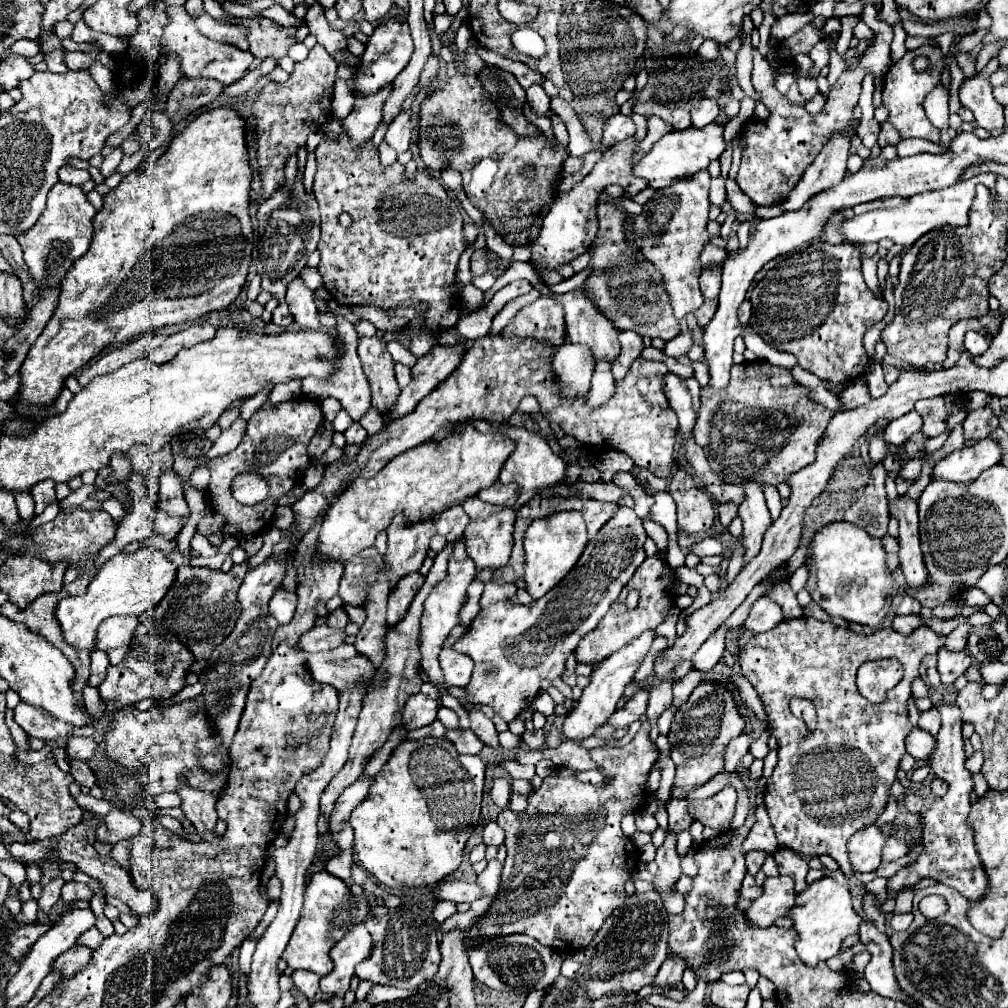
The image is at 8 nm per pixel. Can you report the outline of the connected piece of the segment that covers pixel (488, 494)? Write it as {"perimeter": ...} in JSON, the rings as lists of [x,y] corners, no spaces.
{"perimeter":[[[498,480],[490,488],[482,488],[478,492],[478,498],[490,504],[502,504],[510,500],[516,494],[516,484],[500,484]]]}

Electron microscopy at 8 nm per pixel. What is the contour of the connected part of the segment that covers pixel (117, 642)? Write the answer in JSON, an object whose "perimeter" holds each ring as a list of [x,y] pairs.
{"perimeter":[[[112,616],[104,620],[104,624],[100,624],[96,646],[108,652],[110,664],[122,664],[130,654],[138,624],[140,620],[136,616]]]}

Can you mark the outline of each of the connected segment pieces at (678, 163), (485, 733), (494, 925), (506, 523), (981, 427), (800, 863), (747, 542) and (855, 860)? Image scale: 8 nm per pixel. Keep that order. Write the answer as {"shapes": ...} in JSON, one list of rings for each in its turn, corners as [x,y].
{"shapes":[[[[708,124],[702,130],[690,126],[690,128],[682,130],[682,132],[666,134],[652,146],[652,150],[638,164],[634,164],[632,174],[640,176],[640,178],[646,178],[648,186],[654,188],[654,190],[658,190],[662,186],[670,186],[676,180],[688,178],[688,176],[696,174],[698,170],[708,168],[708,162],[712,158],[718,158],[724,152],[726,146],[724,146],[722,132],[724,132],[724,126]]],[[[472,708],[468,716],[470,716],[470,728],[476,732],[476,736],[480,736],[480,740],[486,746],[498,746],[498,732],[492,720],[482,710],[476,710],[476,708]]],[[[642,722],[642,728],[632,738],[630,744],[622,748],[592,748],[590,758],[598,764],[600,772],[604,772],[610,782],[602,784],[586,784],[578,780],[578,772],[570,766],[558,766],[548,778],[544,778],[542,786],[536,788],[528,800],[528,808],[524,812],[512,812],[504,808],[498,814],[498,824],[504,828],[506,838],[510,838],[508,856],[502,870],[500,880],[500,896],[488,910],[486,918],[480,920],[470,932],[468,938],[482,940],[488,936],[502,934],[528,934],[536,938],[540,944],[546,944],[556,950],[582,950],[592,936],[600,930],[606,916],[612,914],[614,908],[624,904],[626,892],[624,884],[630,878],[638,854],[626,854],[626,846],[630,838],[624,836],[620,828],[620,820],[626,814],[634,814],[640,804],[646,802],[646,782],[648,774],[658,760],[658,750],[654,742],[650,742],[650,722]]],[[[500,510],[490,514],[486,520],[470,520],[464,538],[466,550],[474,560],[476,568],[500,568],[508,562],[512,552],[512,530],[516,510]]],[[[984,406],[984,408],[968,412],[962,428],[964,428],[964,440],[984,438],[984,436],[990,436],[998,428],[998,418],[994,416],[992,408]]],[[[778,848],[774,854],[774,860],[778,862],[780,874],[792,874],[796,876],[796,892],[804,892],[808,888],[806,884],[806,874],[808,874],[808,860],[802,858],[798,852],[794,852],[792,848]]],[[[746,480],[742,488],[744,488],[744,500],[740,504],[738,516],[744,522],[742,544],[746,548],[746,562],[748,562],[760,550],[764,532],[770,528],[772,518],[766,506],[766,498],[762,494],[762,486],[756,484],[754,480]]],[[[876,824],[866,826],[860,832],[856,832],[856,836],[852,836],[852,840],[848,842],[852,868],[856,868],[856,872],[876,870],[880,866],[882,848],[884,848],[886,840],[888,840],[888,836],[882,834]]]]}

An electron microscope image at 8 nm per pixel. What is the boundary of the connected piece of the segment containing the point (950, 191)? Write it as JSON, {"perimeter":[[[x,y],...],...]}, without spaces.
{"perimeter":[[[992,172],[986,174],[976,174],[970,180],[964,182],[956,182],[948,188],[942,190],[930,190],[930,192],[920,192],[914,194],[910,198],[906,198],[900,206],[894,208],[880,208],[880,210],[870,210],[862,216],[854,216],[854,218],[846,218],[844,222],[840,222],[838,230],[844,236],[844,240],[856,244],[856,242],[878,242],[882,238],[890,238],[894,244],[900,246],[912,246],[924,232],[930,232],[934,228],[940,228],[944,224],[950,226],[962,226],[968,224],[968,210],[972,206],[972,198],[976,194],[976,184],[996,184],[996,178]]]}

